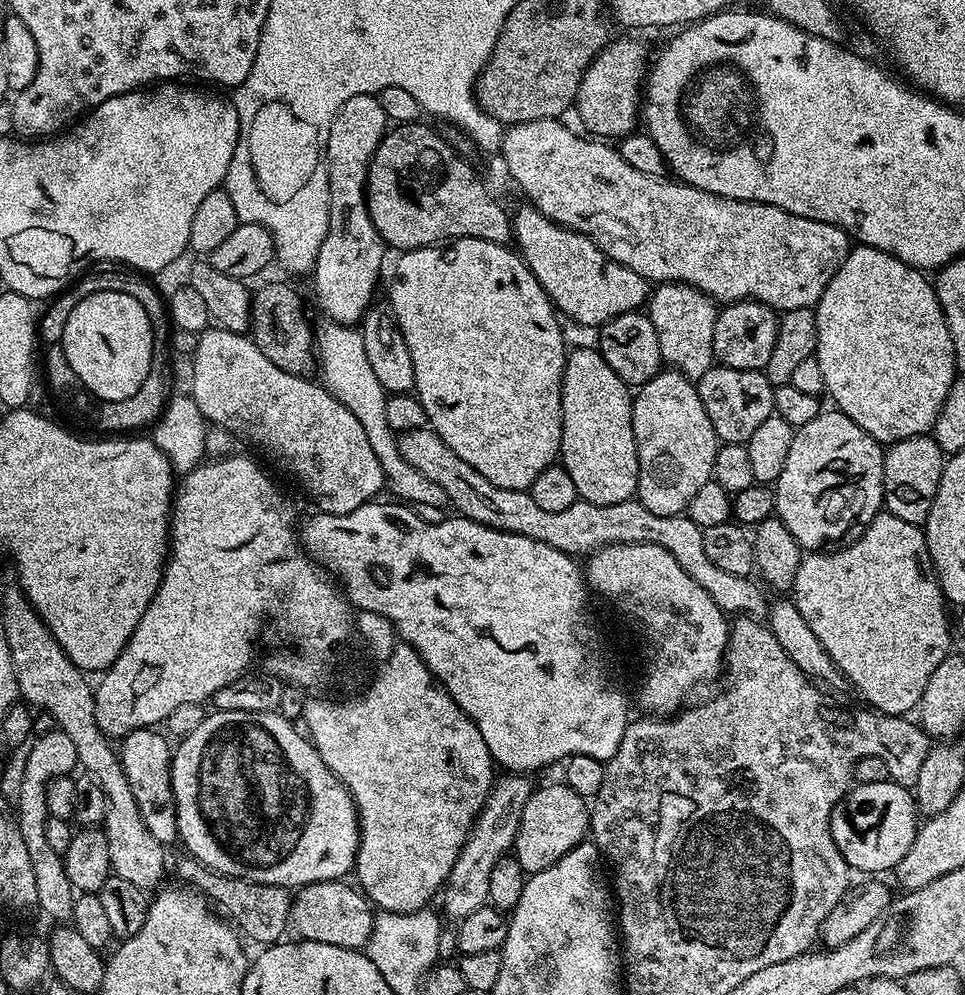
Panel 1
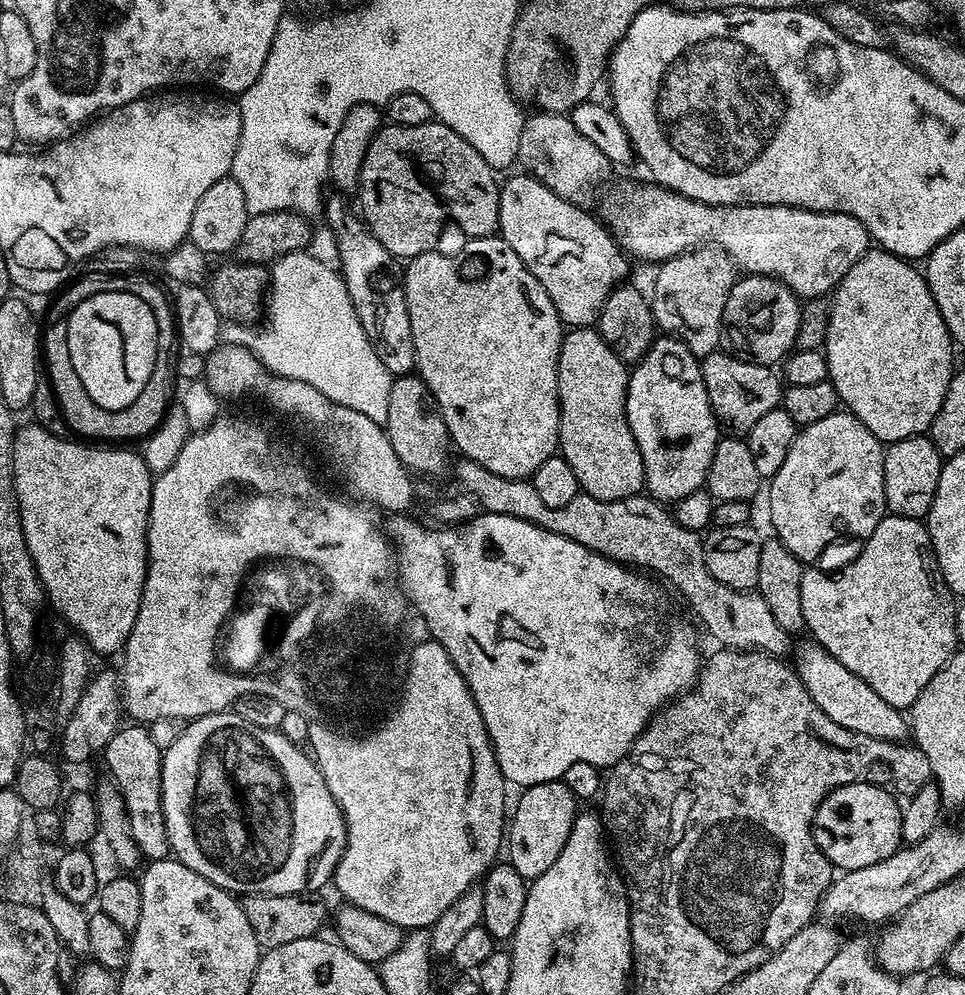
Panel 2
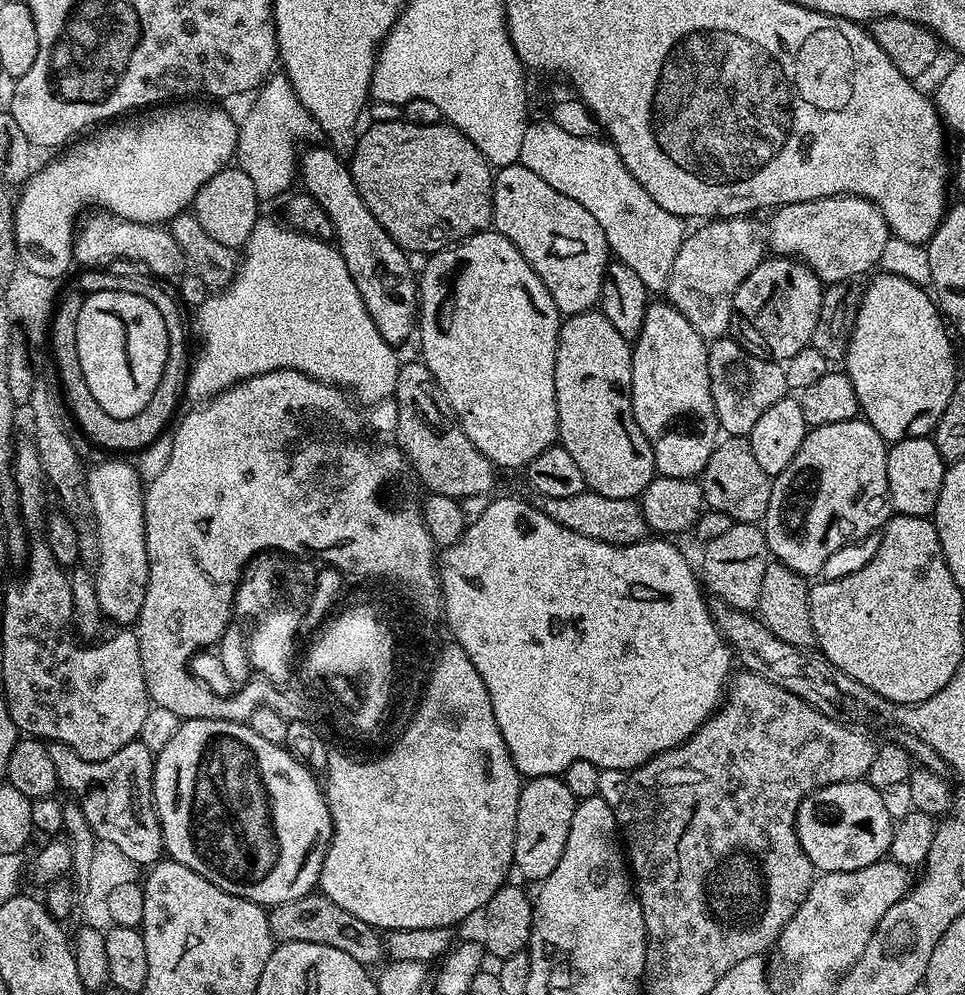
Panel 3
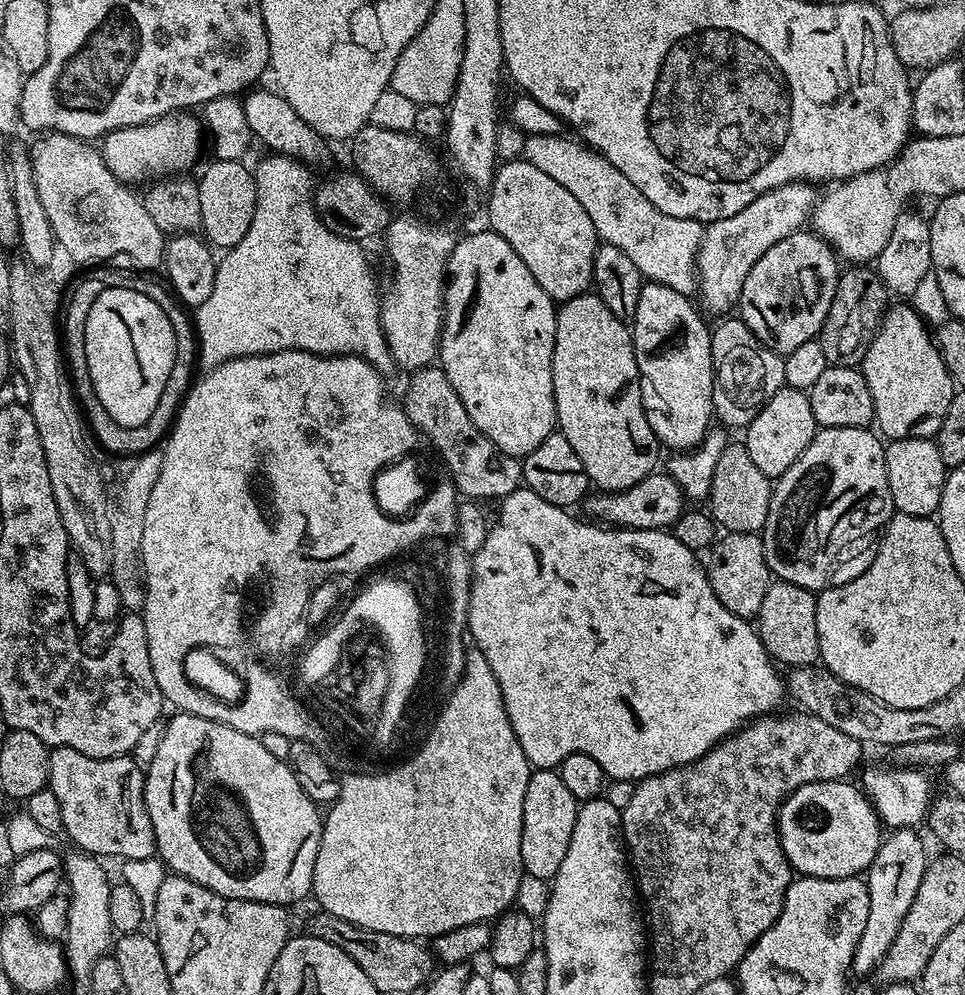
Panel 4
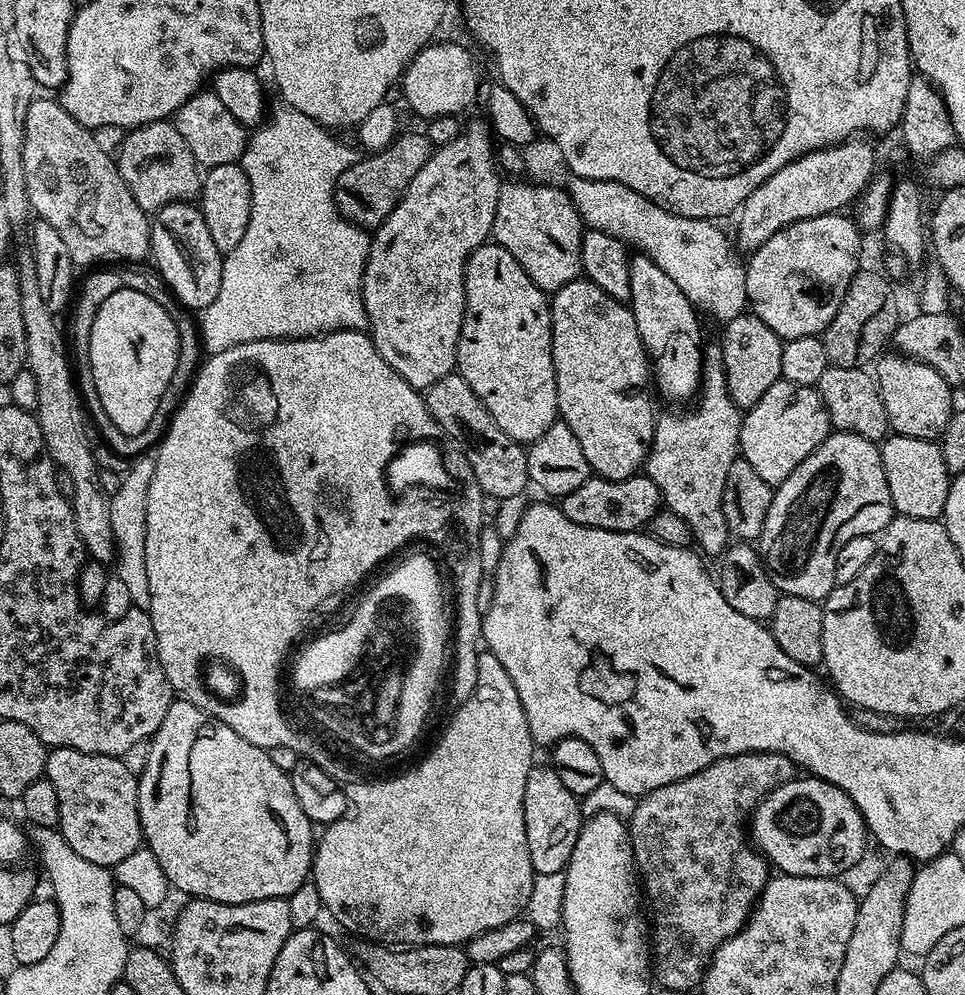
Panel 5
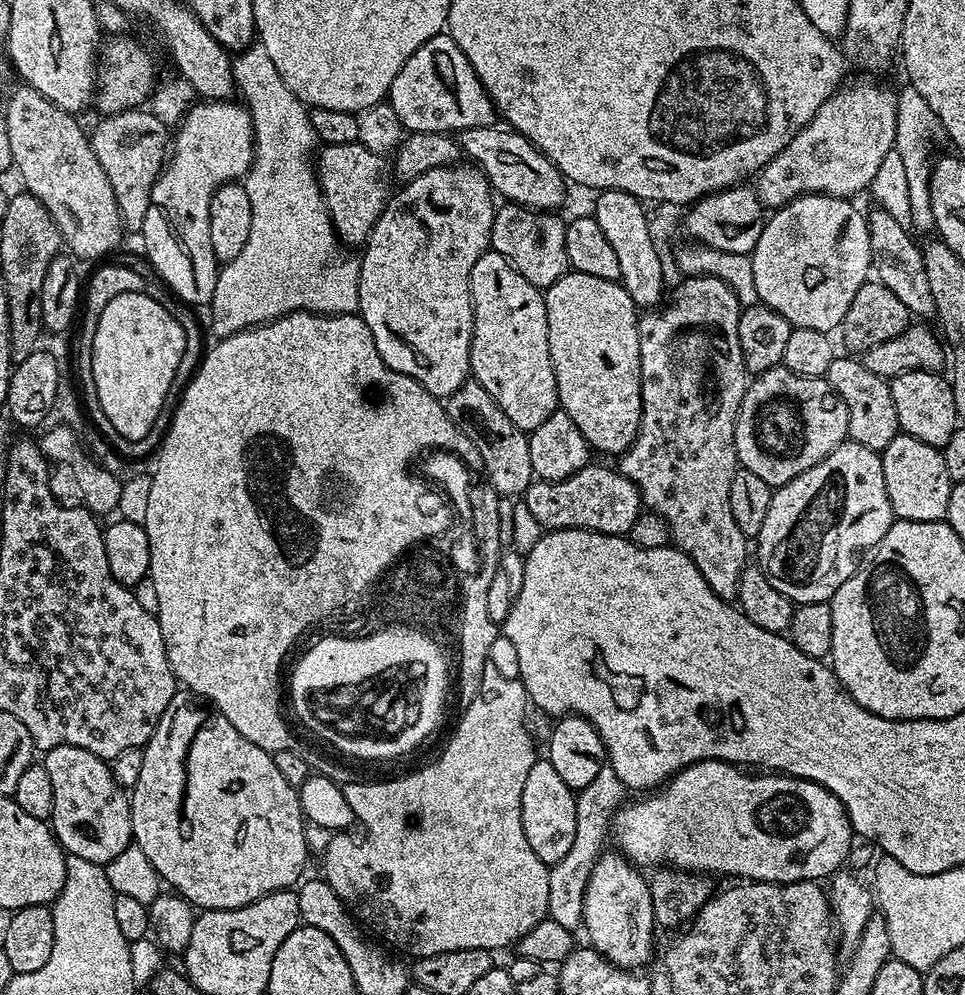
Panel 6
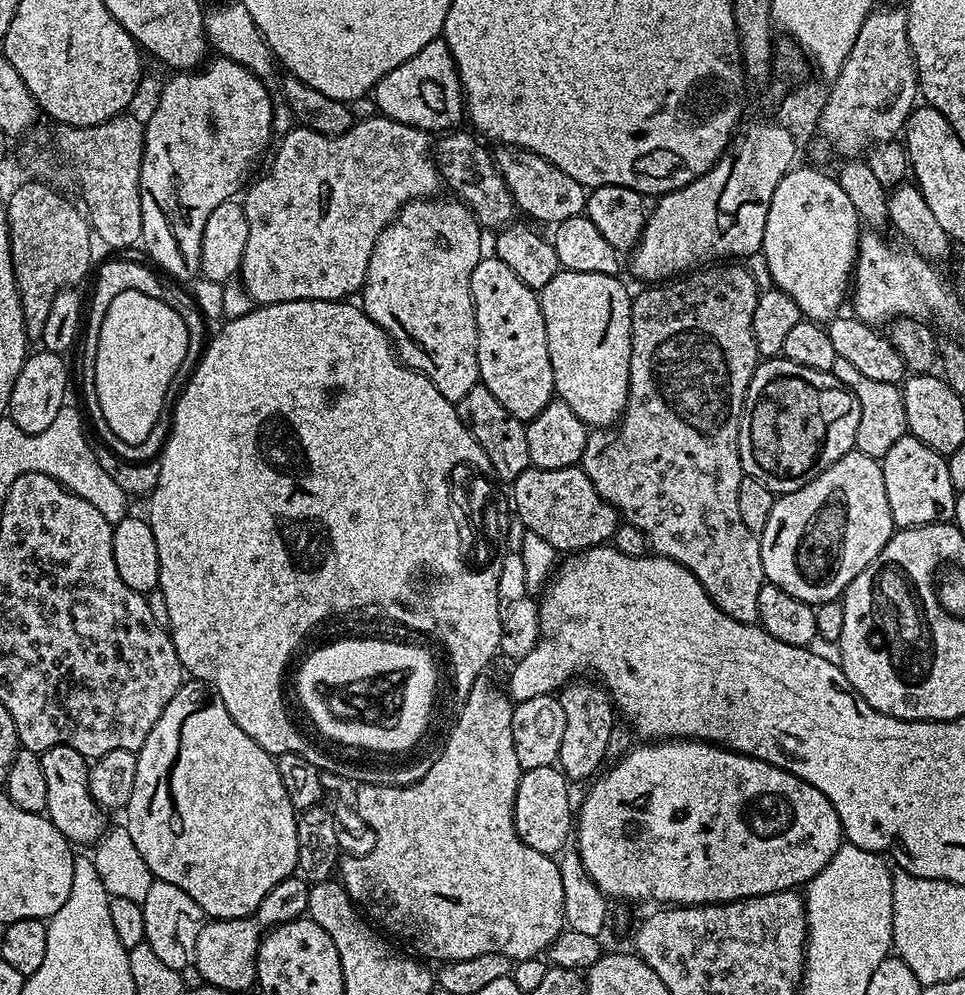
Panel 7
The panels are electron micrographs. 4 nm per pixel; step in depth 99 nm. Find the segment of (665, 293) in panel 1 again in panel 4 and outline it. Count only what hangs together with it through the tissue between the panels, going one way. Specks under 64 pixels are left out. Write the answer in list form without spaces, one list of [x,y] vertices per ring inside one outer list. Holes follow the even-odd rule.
[[[808,182],[783,184],[766,194],[762,194],[754,202],[750,202],[750,206],[746,206],[746,210],[738,210],[738,214],[734,214],[730,218],[714,220],[704,228],[704,236],[701,238],[700,248],[696,256],[696,274],[698,277],[698,296],[704,299],[705,305],[703,304],[703,307],[705,309],[708,307],[712,312],[728,314],[731,313],[728,312],[731,308],[733,311],[739,305],[742,282],[746,282],[746,274],[750,274],[754,262],[758,262],[758,258],[762,258],[762,254],[766,254],[766,250],[770,250],[770,246],[782,242],[782,238],[786,238],[790,234],[801,231],[809,223],[812,211],[816,208],[818,201],[818,192],[812,188],[815,187]]]

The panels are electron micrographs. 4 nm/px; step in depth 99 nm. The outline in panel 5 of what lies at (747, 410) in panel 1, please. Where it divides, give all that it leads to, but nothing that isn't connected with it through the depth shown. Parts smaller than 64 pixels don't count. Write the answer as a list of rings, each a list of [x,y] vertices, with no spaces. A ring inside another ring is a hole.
[[[743,314],[734,318],[732,321],[725,323],[724,340],[719,341],[720,353],[724,359],[724,373],[726,374],[726,383],[728,383],[728,393],[736,407],[741,410],[753,408],[774,386],[776,380],[781,379],[780,371],[782,370],[782,350],[783,343],[762,318],[751,314]]]

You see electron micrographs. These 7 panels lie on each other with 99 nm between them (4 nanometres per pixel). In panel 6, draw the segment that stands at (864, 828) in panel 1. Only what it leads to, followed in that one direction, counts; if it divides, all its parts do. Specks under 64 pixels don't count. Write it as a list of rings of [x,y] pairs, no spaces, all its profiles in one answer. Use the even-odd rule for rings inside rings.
[[[700,760],[696,764],[692,764],[688,768],[684,768],[681,772],[676,773],[671,780],[667,781],[663,786],[655,789],[651,794],[644,794],[641,800],[636,800],[633,804],[625,803],[623,806],[619,807],[615,812],[611,821],[610,836],[613,840],[616,839],[615,847],[619,849],[624,857],[632,861],[633,864],[637,866],[645,866],[644,864],[652,864],[651,866],[671,866],[674,868],[679,868],[685,872],[699,872],[701,874],[713,874],[712,872],[717,872],[720,876],[740,876],[736,878],[743,878],[748,882],[759,882],[762,884],[789,884],[790,882],[802,882],[803,880],[815,880],[817,882],[823,881],[823,876],[825,878],[831,877],[833,874],[839,873],[840,868],[844,864],[844,859],[848,856],[848,851],[852,848],[852,840],[854,841],[854,833],[852,830],[852,823],[848,817],[848,811],[842,806],[842,802],[838,797],[833,794],[830,790],[826,790],[821,784],[815,784],[809,780],[798,780],[795,776],[789,776],[787,774],[764,774],[768,776],[751,776],[751,771],[745,770],[743,767],[727,764],[724,760]]]

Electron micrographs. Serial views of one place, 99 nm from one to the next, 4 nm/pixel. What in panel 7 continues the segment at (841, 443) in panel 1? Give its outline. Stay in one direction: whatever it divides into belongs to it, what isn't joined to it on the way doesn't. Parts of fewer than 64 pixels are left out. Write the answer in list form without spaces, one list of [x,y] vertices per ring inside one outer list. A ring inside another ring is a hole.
[[[850,451],[834,466],[822,470],[818,478],[806,482],[793,492],[776,496],[770,519],[758,533],[764,578],[767,583],[777,584],[786,594],[806,603],[819,606],[828,600],[840,600],[844,591],[878,558],[882,546],[892,536],[894,525],[890,514],[890,498],[886,498],[886,482],[880,469],[881,461],[858,451]]]

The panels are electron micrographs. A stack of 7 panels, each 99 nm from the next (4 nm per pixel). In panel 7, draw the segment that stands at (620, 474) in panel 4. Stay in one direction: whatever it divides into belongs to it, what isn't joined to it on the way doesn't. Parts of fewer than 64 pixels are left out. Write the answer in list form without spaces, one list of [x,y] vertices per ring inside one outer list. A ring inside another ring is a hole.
[[[557,272],[546,286],[539,289],[540,309],[542,318],[546,322],[546,346],[550,350],[550,366],[554,370],[555,395],[582,418],[582,422],[587,424],[589,429],[607,428],[615,425],[624,414],[624,408],[628,404],[628,383],[630,382],[630,354],[632,353],[632,296],[628,288],[623,284],[620,276],[607,276],[606,274],[578,274],[577,272]]]

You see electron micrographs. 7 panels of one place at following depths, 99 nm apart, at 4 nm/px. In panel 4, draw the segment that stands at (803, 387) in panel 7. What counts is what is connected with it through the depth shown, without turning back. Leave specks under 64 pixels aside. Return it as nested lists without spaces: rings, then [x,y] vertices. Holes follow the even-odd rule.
[[[783,387],[762,406],[758,418],[750,422],[743,433],[742,443],[744,449],[750,454],[750,458],[758,465],[758,470],[770,478],[779,478],[810,446],[814,434],[818,430],[814,410],[810,410],[810,398],[807,392],[800,392],[796,388]]]

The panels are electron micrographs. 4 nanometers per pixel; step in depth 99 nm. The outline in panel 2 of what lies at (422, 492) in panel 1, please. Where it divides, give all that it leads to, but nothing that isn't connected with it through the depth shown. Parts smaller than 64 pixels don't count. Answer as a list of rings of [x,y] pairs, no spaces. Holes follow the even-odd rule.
[[[305,250],[279,256],[270,268],[266,319],[259,326],[229,323],[223,329],[223,339],[250,349],[266,371],[306,382],[314,390],[322,390],[330,402],[384,424],[394,378],[374,354],[374,346],[358,322],[343,275],[310,253]]]

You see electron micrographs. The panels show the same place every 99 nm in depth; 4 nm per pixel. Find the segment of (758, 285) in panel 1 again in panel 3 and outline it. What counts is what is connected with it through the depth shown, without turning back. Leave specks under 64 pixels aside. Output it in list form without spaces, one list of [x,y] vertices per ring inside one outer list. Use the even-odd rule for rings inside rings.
[[[831,196],[830,198],[822,198],[821,200],[807,200],[806,202],[794,202],[793,204],[781,204],[779,208],[771,213],[772,221],[766,224],[766,244],[769,249],[777,256],[787,256],[794,260],[799,260],[801,264],[808,265],[812,269],[812,273],[816,275],[825,285],[842,284],[852,282],[855,276],[860,276],[863,272],[871,273],[877,267],[882,258],[882,249],[885,248],[886,242],[890,238],[888,223],[882,218],[879,208],[871,204],[869,200],[863,200],[860,196]]]

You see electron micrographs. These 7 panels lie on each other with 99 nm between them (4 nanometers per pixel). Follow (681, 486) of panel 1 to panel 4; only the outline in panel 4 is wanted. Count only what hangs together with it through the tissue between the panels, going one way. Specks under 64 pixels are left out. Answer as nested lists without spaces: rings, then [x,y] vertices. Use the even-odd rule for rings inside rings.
[[[645,282],[638,298],[638,310],[630,324],[632,333],[632,345],[636,351],[636,361],[640,371],[640,389],[642,390],[642,402],[644,403],[644,413],[650,422],[650,430],[659,438],[661,445],[668,450],[687,450],[697,447],[704,441],[714,424],[714,413],[712,410],[712,334],[709,325],[704,325],[704,320],[700,317],[701,309],[691,304],[692,301],[687,295],[678,293],[670,286]]]

